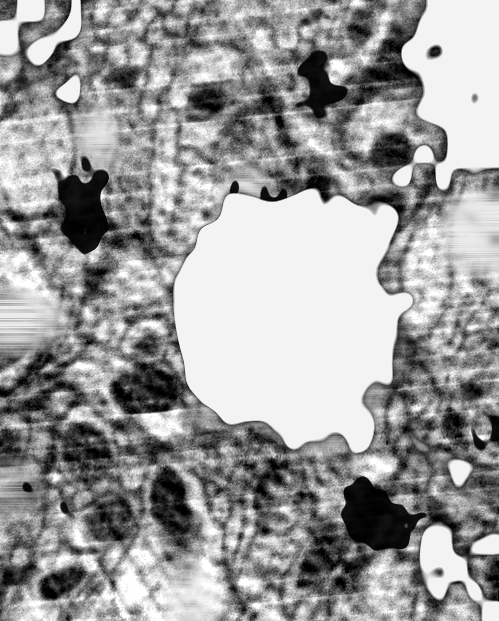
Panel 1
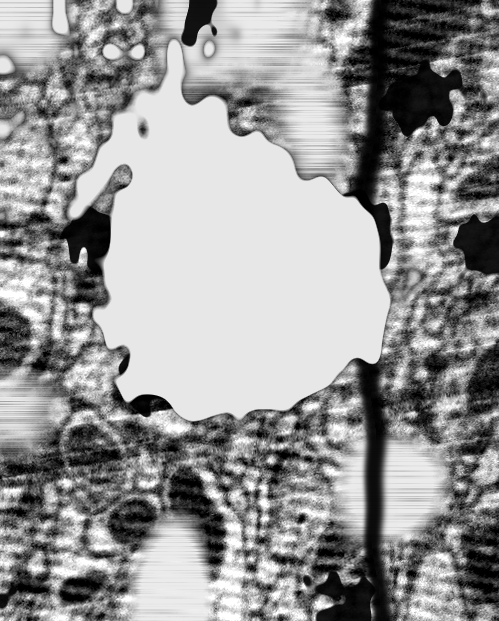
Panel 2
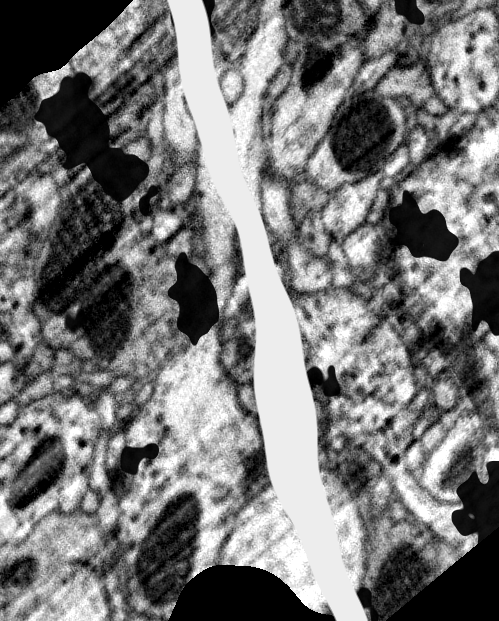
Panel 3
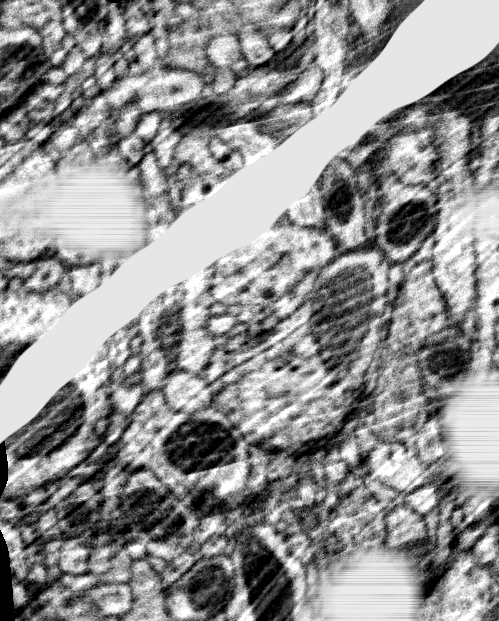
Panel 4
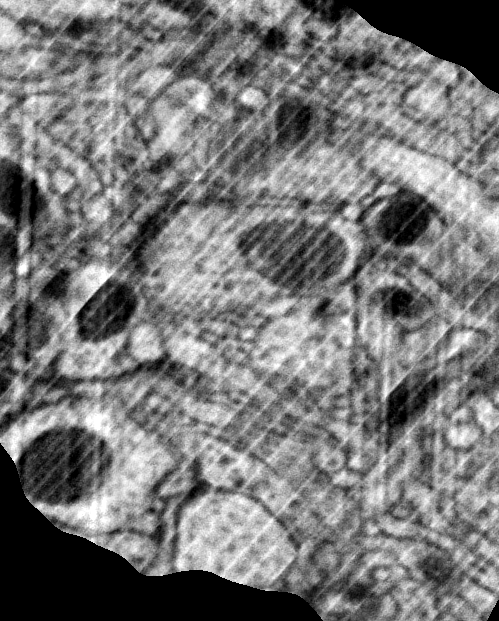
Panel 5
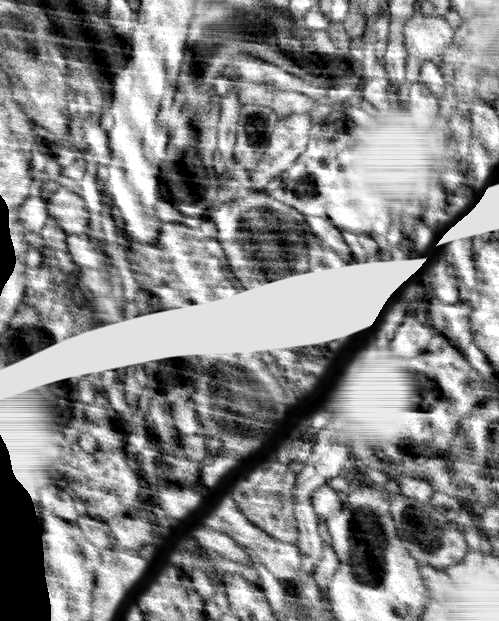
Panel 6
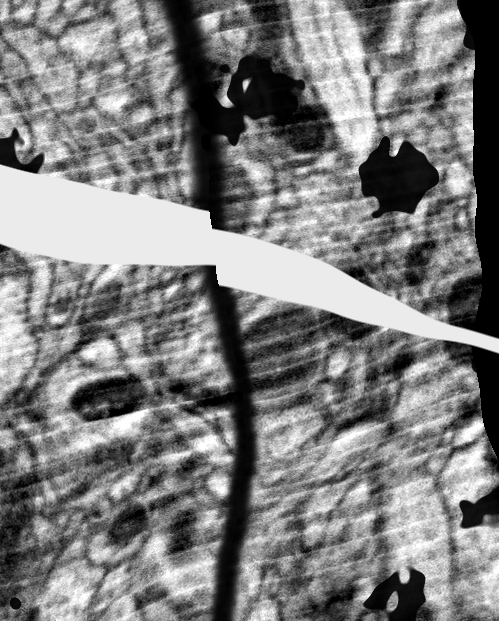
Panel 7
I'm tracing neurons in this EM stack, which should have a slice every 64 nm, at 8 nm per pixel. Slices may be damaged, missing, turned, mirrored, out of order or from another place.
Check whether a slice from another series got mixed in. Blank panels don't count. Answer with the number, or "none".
3

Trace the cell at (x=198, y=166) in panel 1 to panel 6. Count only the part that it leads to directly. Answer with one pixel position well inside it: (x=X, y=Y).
(x=333, y=179)

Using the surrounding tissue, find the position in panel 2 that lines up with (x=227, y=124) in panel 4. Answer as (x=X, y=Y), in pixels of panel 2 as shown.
(x=239, y=104)

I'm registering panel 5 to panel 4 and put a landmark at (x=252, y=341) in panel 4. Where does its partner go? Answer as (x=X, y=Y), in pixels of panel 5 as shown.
(x=229, y=317)

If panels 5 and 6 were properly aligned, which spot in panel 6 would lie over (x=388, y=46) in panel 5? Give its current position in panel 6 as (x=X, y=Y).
(x=43, y=274)

